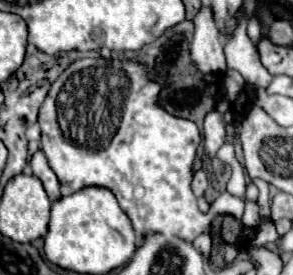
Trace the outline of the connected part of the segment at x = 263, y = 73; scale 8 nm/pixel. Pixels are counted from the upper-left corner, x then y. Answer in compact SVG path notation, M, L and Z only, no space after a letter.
M241 16L239 26L233 30L231 38L225 42L227 68L233 68L233 70L241 72L247 82L257 84L261 88L267 88L271 84L273 76L259 62L257 48L251 44L245 28L247 28L247 22L245 22L245 16Z

